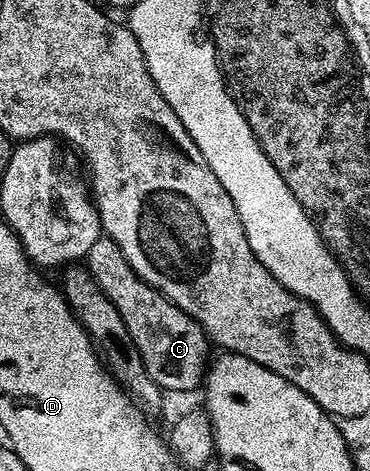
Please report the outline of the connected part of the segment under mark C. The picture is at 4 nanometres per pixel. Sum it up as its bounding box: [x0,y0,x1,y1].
[86,237,210,392]

